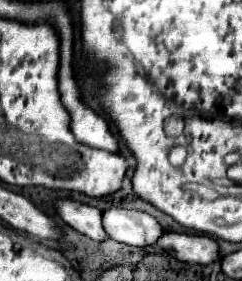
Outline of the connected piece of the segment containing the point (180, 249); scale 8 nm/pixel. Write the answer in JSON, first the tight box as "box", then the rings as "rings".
{"box":[157,231,219,265],"rings":[[[167,231],[157,241],[161,249],[165,249],[171,257],[193,263],[193,265],[211,265],[219,261],[219,245],[211,237],[205,235],[185,235],[185,233],[171,233]]]}

